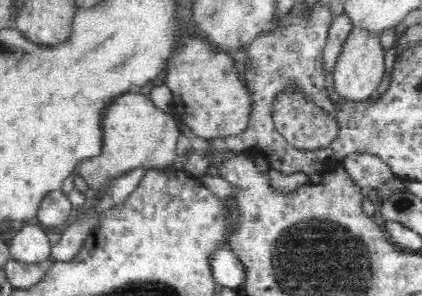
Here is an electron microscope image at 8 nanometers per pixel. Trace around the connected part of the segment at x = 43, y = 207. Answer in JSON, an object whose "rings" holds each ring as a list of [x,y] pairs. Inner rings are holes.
{"rings":[[[61,188],[53,192],[49,192],[40,203],[39,211],[37,212],[37,219],[43,225],[43,228],[62,226],[66,222],[72,220],[75,214],[73,205]]]}

